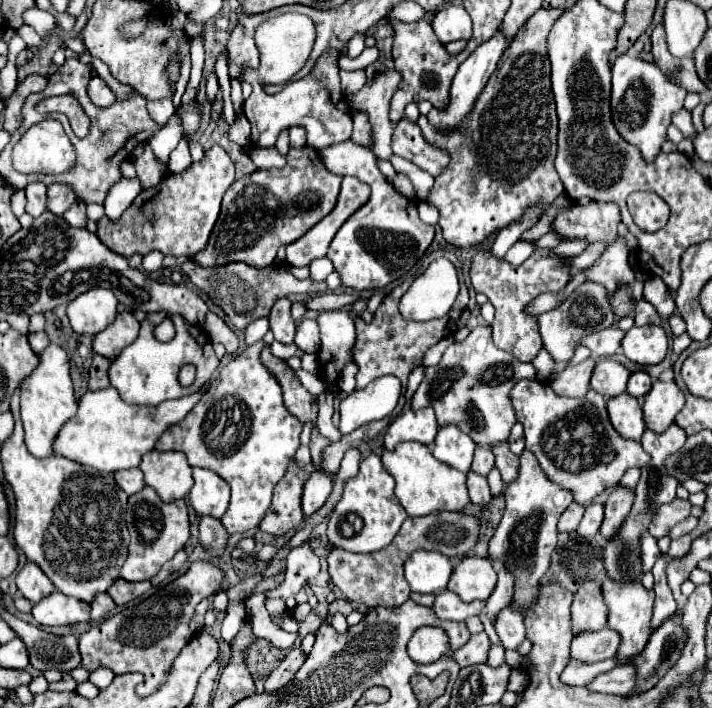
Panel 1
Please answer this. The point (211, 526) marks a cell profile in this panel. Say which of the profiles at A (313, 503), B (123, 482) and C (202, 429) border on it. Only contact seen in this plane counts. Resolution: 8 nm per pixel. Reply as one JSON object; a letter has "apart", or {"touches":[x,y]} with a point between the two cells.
{"A":"apart","B":"apart","C":{"touches":[223,526]}}

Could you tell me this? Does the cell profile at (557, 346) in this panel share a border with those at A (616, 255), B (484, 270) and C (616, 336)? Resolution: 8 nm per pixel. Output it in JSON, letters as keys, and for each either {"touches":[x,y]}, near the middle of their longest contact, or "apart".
{"A":{"touches":[600,283]},"B":{"touches":[539,332]},"C":{"touches":[595,331]}}

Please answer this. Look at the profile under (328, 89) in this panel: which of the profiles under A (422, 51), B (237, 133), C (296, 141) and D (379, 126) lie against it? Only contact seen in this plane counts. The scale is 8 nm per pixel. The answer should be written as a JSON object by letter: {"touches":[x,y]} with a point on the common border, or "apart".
{"A":"apart","B":{"touches":[251,128]},"C":{"touches":[304,129]},"D":{"touches":[347,102]}}

